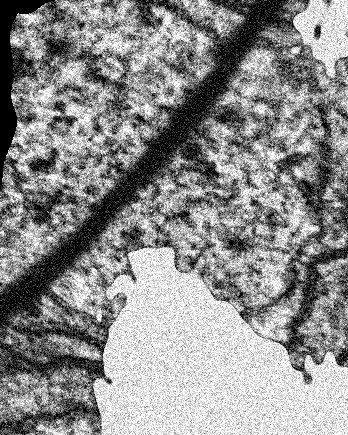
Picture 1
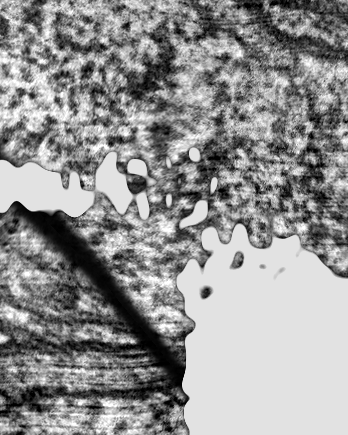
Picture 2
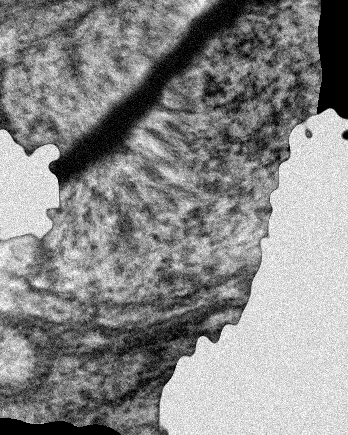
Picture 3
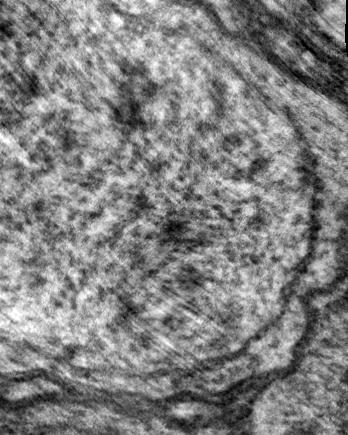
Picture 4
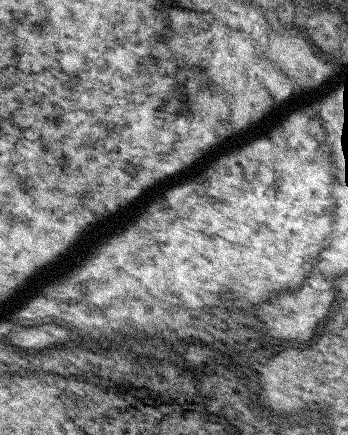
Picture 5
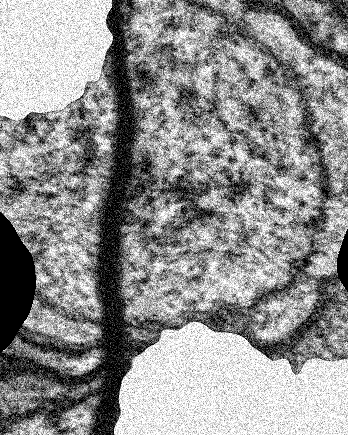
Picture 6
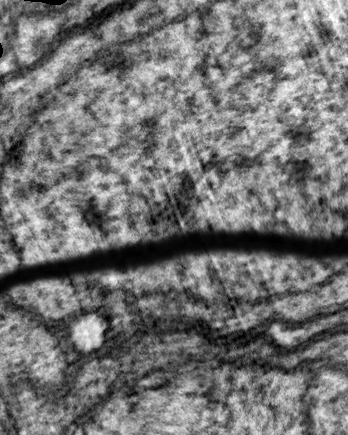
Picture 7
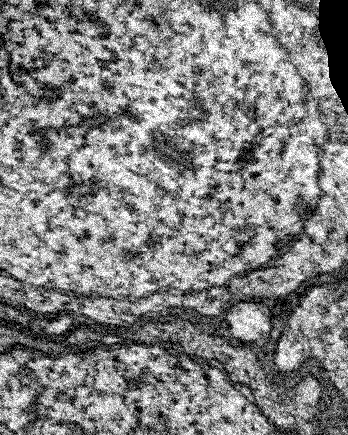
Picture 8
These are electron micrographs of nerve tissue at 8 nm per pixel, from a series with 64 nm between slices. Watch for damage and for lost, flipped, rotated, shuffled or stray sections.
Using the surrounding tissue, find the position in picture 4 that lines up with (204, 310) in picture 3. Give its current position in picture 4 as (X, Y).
(64, 381)

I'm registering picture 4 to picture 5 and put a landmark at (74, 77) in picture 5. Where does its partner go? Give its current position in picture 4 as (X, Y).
(33, 78)

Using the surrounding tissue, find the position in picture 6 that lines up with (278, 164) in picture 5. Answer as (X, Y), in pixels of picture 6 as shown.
(269, 179)

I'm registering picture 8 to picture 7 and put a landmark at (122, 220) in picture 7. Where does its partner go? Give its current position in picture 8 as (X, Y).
(222, 164)

